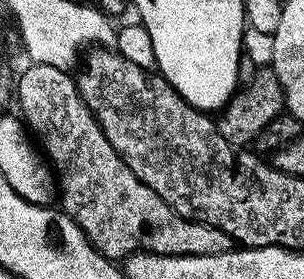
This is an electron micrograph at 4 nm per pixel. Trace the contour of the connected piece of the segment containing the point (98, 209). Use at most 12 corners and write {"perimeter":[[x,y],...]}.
{"perimeter":[[17,75],[62,210],[106,259],[216,255],[109,145],[76,76]]}

